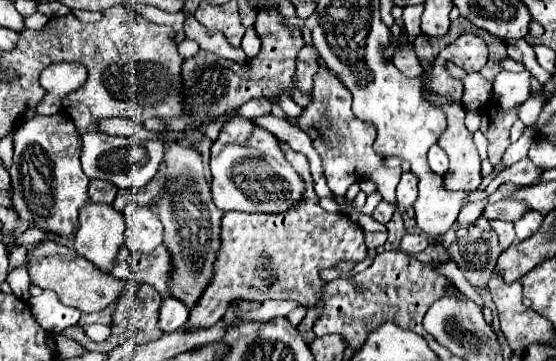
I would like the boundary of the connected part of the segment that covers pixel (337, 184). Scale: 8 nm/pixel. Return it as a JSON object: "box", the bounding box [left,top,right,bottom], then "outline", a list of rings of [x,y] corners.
{"box":[290,67,400,201],"outline":[[[320,67],[320,73],[314,77],[314,103],[308,105],[304,109],[304,115],[298,119],[290,119],[294,125],[298,125],[304,133],[310,135],[314,149],[320,153],[322,157],[322,165],[324,165],[324,173],[328,179],[328,187],[332,189],[332,193],[336,193],[338,197],[346,195],[346,189],[362,179],[362,177],[370,177],[376,185],[380,195],[384,197],[384,201],[396,201],[394,197],[394,189],[400,181],[400,169],[388,169],[382,167],[382,157],[376,155],[376,151],[372,149],[372,141],[376,139],[376,129],[372,129],[372,125],[360,121],[352,109],[352,95],[348,93],[348,89],[334,77],[328,73],[326,67]]]}

